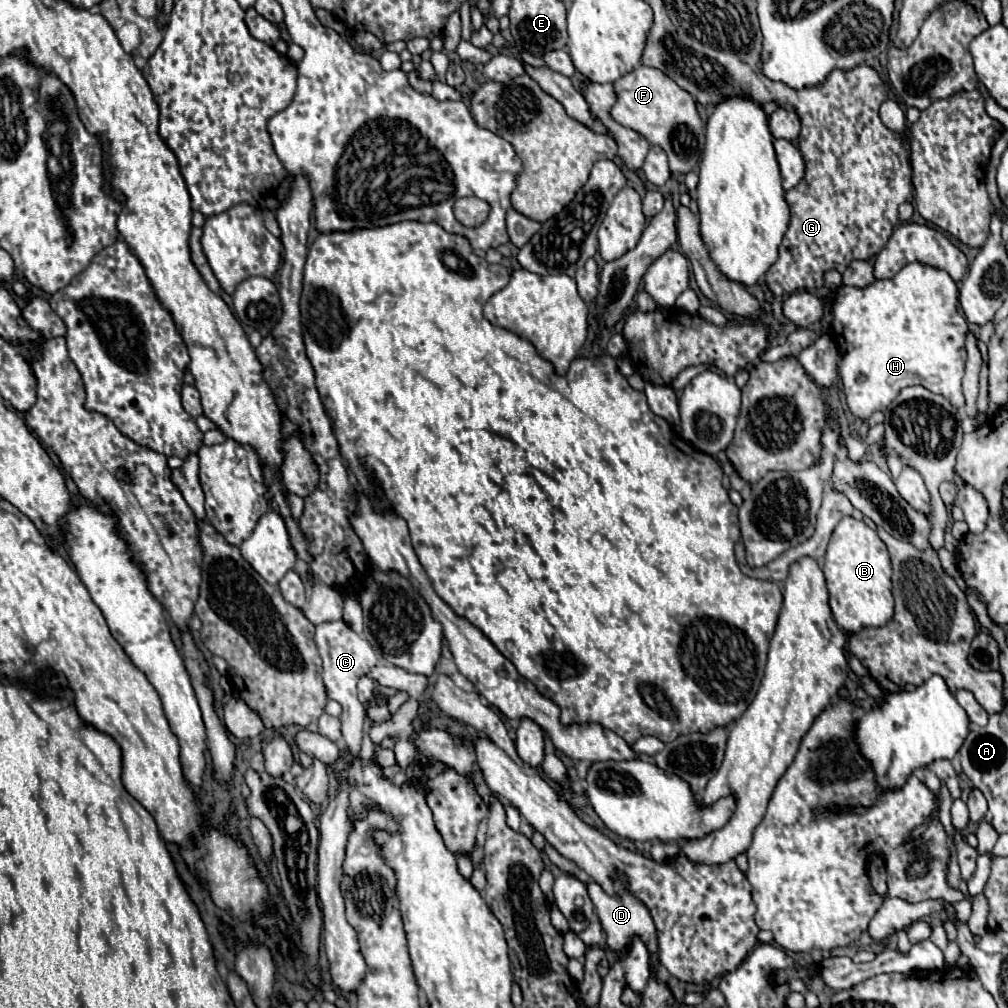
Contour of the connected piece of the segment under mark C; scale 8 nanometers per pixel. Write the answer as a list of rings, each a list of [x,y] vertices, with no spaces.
[[[343,619],[315,625],[315,645],[323,661],[323,683],[327,687],[327,695],[329,699],[335,699],[343,705],[343,713],[341,713],[343,739],[347,743],[349,755],[357,757],[361,751],[363,719],[365,719],[365,709],[357,699],[357,681],[363,675],[367,675],[371,667],[377,665],[377,655],[363,637],[359,637],[355,631],[351,631],[351,627],[347,627],[347,623],[343,623]]]

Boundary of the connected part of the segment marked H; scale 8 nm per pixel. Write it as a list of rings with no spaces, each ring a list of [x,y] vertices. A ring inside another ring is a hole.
[[[909,263],[895,277],[885,281],[873,281],[865,289],[857,287],[839,287],[833,299],[833,321],[831,335],[839,345],[839,377],[847,395],[847,405],[855,419],[867,419],[875,411],[885,411],[899,391],[907,385],[923,385],[933,393],[943,395],[951,401],[953,407],[963,409],[965,397],[961,391],[961,379],[965,371],[965,331],[967,321],[957,311],[959,289],[947,271],[923,265]],[[859,375],[865,379],[859,381]]]

